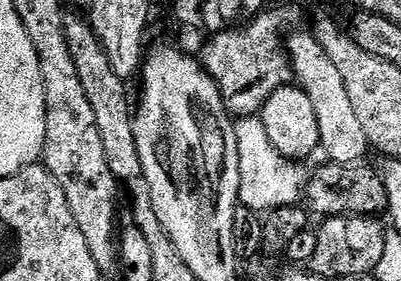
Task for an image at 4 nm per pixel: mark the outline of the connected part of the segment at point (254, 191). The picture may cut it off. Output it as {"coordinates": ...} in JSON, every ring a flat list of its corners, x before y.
{"coordinates":[[258,116,242,118,235,125,235,138,237,139,237,164,241,167,241,187,239,199,242,208,247,211,266,211,280,209,286,205,295,205,304,196,309,169,306,164,298,160,282,157,269,143,269,135,265,131,262,120]]}

